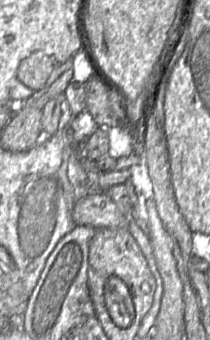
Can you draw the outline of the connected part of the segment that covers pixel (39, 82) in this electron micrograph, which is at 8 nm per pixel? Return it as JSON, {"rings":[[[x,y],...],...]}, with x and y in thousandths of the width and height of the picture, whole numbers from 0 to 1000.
{"rings":[[[171,150],[95,182],[76,229],[157,268],[186,268],[214,253],[267,191],[210,153]]]}

